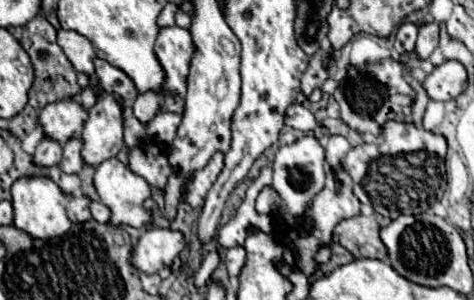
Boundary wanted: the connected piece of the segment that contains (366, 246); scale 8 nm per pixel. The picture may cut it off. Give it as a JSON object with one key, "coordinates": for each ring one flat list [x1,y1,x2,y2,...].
{"coordinates":[[379,213,343,219,333,231,333,241,341,243,355,257,379,259,387,263,389,261,387,249,379,239,379,231,387,227,389,221,391,221,389,217,381,217]]}

